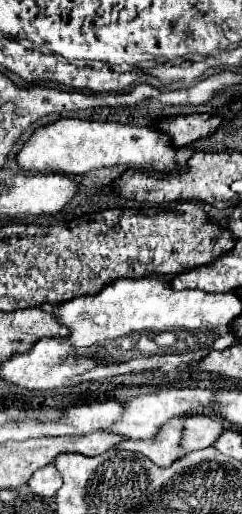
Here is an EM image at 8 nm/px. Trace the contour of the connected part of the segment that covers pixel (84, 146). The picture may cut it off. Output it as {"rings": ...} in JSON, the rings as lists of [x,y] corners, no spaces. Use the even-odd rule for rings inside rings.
{"rings":[[[58,119],[56,123],[38,127],[24,147],[16,155],[18,167],[24,171],[58,171],[58,173],[72,173],[84,175],[94,169],[112,167],[112,165],[158,165],[160,161],[168,159],[168,169],[174,163],[174,147],[170,141],[156,133],[150,127],[138,125],[124,125],[112,121],[86,121],[86,119]]]}

